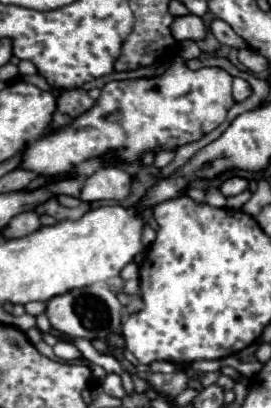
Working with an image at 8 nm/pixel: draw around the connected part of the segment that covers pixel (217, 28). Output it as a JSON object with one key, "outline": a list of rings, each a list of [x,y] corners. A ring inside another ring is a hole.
{"outline":[[[215,20],[213,24],[211,24],[211,34],[221,42],[221,44],[225,44],[225,46],[233,46],[233,48],[247,48],[247,42],[241,38],[241,36],[237,36],[235,32],[233,32],[233,28],[229,26],[229,24],[225,24],[223,20]]]}

